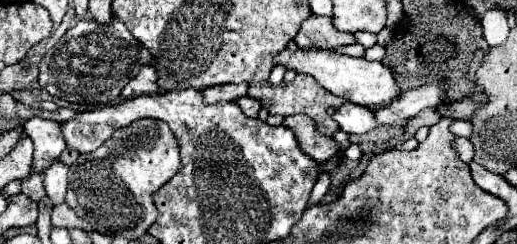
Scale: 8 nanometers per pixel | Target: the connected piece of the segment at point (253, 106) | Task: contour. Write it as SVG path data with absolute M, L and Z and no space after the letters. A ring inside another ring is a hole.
M242 96L242 98L234 100L234 102L242 108L242 112L244 112L248 118L256 118L256 116L258 116L258 110L260 110L260 102L258 102L258 100L248 98L248 96Z

